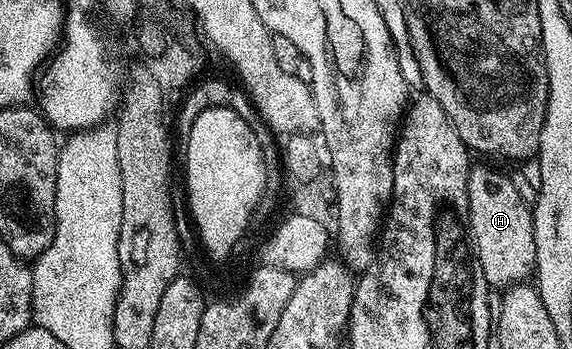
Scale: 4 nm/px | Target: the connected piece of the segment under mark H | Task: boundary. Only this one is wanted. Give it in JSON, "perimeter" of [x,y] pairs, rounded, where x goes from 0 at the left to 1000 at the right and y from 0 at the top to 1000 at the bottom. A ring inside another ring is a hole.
{"perimeter":[[[829,470],[816,524],[820,573],[820,673],[844,765],[857,831],[881,834],[895,817],[916,817],[939,779],[932,602],[907,559],[895,504],[860,496],[848,473]]]}

